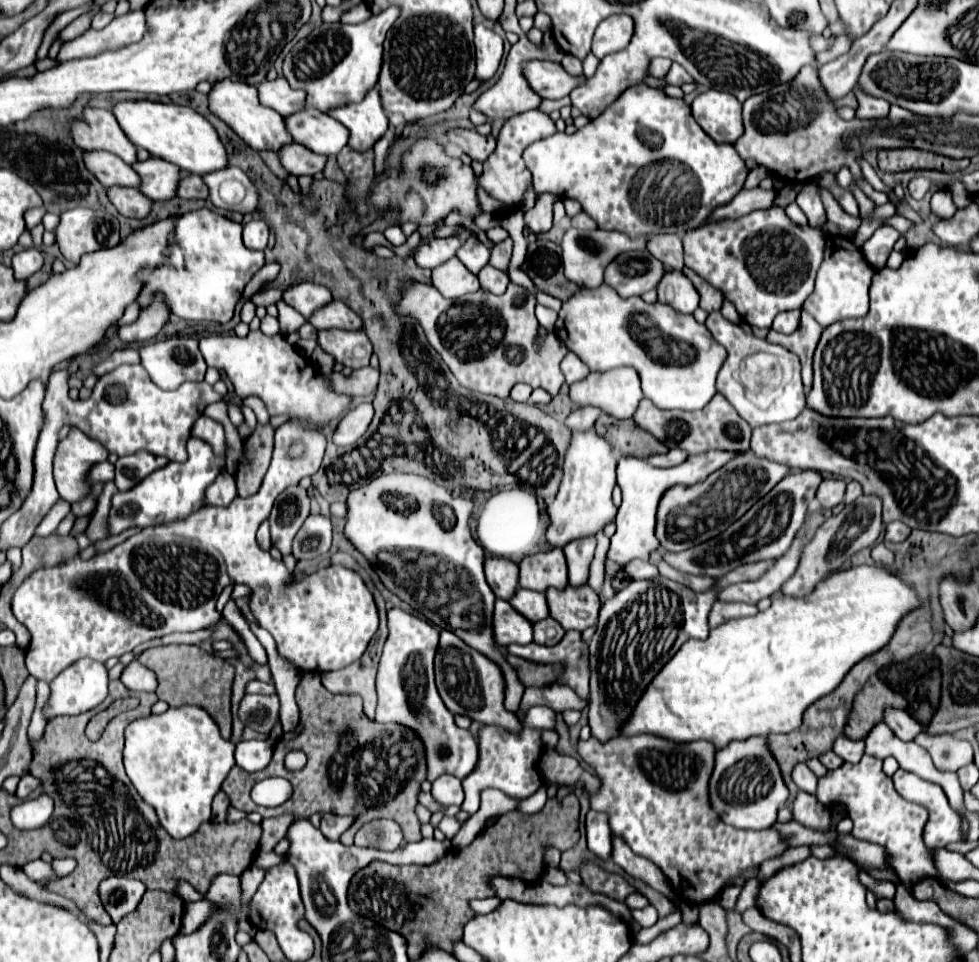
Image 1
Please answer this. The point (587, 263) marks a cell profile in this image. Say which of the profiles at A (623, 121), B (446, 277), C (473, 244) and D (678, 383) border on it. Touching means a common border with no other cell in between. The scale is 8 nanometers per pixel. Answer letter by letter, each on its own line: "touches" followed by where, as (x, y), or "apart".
A: touches (624, 233)
B: apart
C: apart
D: touches (591, 287)

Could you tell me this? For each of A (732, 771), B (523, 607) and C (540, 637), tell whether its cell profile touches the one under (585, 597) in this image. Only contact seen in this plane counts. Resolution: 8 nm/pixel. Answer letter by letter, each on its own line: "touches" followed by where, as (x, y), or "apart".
A: apart
B: touches (546, 604)
C: touches (558, 622)

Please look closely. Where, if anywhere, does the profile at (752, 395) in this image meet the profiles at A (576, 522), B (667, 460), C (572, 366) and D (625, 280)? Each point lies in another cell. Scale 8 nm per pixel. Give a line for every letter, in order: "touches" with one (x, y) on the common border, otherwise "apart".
A: apart
B: apart
C: apart
D: apart

